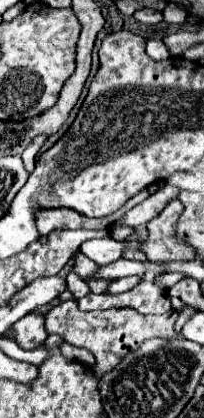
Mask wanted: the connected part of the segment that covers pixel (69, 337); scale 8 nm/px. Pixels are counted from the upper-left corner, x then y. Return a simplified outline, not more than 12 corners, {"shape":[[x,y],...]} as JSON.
{"shape":[[176,310],[46,313],[46,331],[96,355],[102,377],[146,339],[178,337]]}

